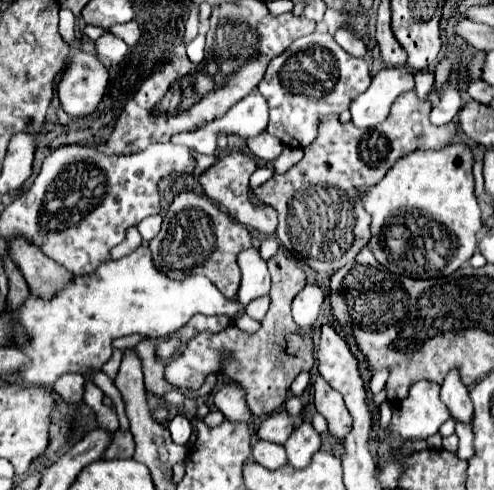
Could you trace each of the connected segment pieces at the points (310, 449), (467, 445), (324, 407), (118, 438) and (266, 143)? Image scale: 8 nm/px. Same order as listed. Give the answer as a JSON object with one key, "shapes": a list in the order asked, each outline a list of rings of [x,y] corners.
{"shapes":[[[[303,422],[299,428],[293,430],[293,434],[287,438],[287,442],[283,446],[287,450],[289,464],[299,470],[311,462],[313,454],[321,446],[321,438],[309,422]]],[[[471,422],[467,426],[457,426],[455,434],[459,436],[459,450],[457,456],[461,460],[469,460],[473,456],[473,434],[471,434]]],[[[319,374],[315,380],[315,407],[319,414],[323,414],[329,422],[329,432],[337,438],[345,438],[351,430],[351,414],[347,414],[347,406],[343,398],[333,390],[327,388],[327,382]]],[[[121,428],[113,432],[111,444],[107,446],[105,454],[101,458],[111,460],[111,458],[132,458],[135,451],[135,442],[131,432],[123,432]]],[[[267,132],[251,138],[251,154],[255,158],[267,162],[267,164],[273,162],[281,154],[283,148],[285,148],[283,142],[279,142],[279,138],[275,138],[275,136],[267,134]]]]}

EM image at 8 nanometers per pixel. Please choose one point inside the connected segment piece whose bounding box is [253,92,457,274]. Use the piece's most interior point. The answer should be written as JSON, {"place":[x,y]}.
{"place":[331,226]}

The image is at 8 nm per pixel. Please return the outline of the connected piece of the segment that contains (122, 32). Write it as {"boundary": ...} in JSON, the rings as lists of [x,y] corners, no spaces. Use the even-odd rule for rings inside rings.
{"boundary":[[[135,20],[125,22],[125,24],[115,24],[111,30],[113,30],[113,34],[117,34],[119,38],[123,38],[123,40],[127,42],[127,46],[135,46],[137,40],[139,40],[139,36],[141,36],[141,30],[139,30],[139,26],[137,26]]]}

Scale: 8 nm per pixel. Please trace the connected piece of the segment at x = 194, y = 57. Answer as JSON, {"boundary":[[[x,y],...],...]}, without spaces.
{"boundary":[[[198,34],[186,45],[187,56],[194,64],[201,64],[205,60],[205,43],[205,35]]]}

